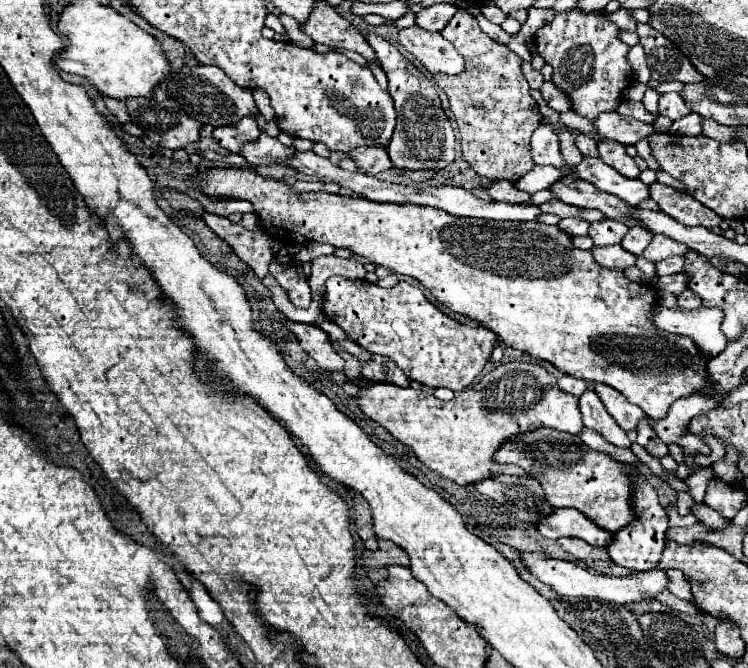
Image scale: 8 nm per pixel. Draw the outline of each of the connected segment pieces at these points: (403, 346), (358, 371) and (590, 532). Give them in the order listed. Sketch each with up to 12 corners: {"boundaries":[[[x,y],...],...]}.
{"boundaries":[[[330,277],[324,315],[434,389],[466,389],[498,339],[406,281]],[[340,351],[342,359],[346,361],[346,377],[350,381],[362,379],[362,363],[346,353]],[[556,509],[538,523],[548,539],[580,537],[608,549],[612,533],[576,509]]]}

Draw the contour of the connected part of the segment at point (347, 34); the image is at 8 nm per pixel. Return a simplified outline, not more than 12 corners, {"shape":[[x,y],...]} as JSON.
{"shape":[[316,1],[302,29],[330,47],[380,65],[374,49],[334,7]]}

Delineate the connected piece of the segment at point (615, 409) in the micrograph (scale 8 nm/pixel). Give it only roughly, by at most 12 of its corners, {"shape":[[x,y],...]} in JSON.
{"shape":[[594,383],[606,411],[624,431],[636,429],[644,411],[620,391]]}

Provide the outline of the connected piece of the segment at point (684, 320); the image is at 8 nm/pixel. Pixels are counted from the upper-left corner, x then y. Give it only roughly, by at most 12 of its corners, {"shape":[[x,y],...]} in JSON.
{"shape":[[658,305],[658,329],[692,337],[708,355],[728,339],[720,331],[724,311],[692,311]]}

